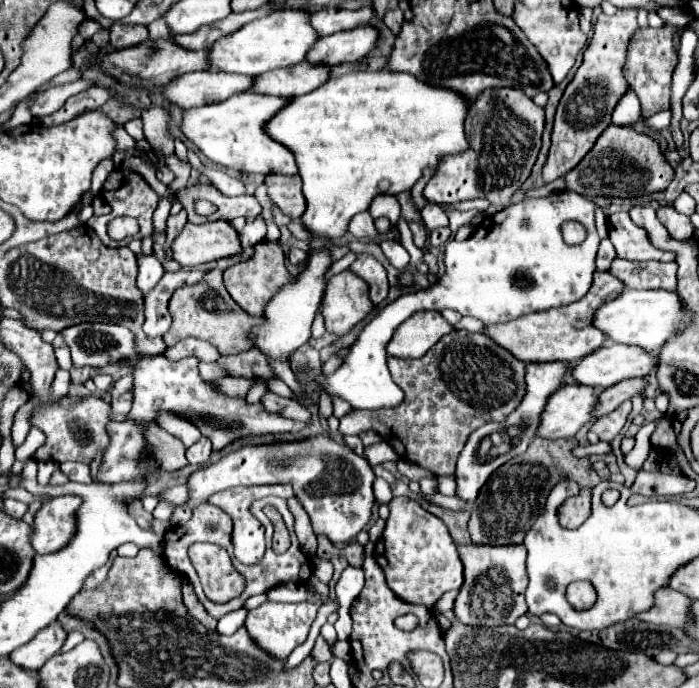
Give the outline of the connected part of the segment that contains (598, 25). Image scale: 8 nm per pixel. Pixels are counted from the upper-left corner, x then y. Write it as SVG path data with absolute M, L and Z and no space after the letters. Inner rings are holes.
M619 9L615 15L601 13L595 21L593 37L583 53L583 63L577 69L575 77L567 85L555 115L553 125L553 143L549 149L547 163L543 165L545 183L553 179L565 177L577 163L593 149L599 135L611 125L611 113L619 99L627 93L629 83L625 79L623 67L627 61L629 43L639 29L637 25L637 11L635 9Z

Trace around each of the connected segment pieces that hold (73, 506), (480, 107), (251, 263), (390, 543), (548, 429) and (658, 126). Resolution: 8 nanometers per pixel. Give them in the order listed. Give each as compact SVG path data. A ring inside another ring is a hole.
M73 493L53 497L41 505L33 519L31 545L37 553L53 553L73 537L75 511L83 500Z
M501 87L485 89L471 103L465 117L469 149L447 155L437 165L437 173L427 183L423 195L431 203L457 203L483 197L491 203L489 215L511 207L511 195L529 177L541 149L545 109L535 105L523 91Z
M261 241L259 245L255 245L255 255L253 259L245 261L245 263L237 263L229 269L223 271L223 279L225 279L225 287L229 291L229 295L233 297L233 301L247 311L249 315L261 315L265 303L275 295L277 287L289 283L289 279L293 279L285 267L285 255L279 243L267 243Z
M409 497L391 499L391 513L387 517L387 527L375 545L375 561L383 569L389 589L405 603L433 607L445 591L459 589L463 583L463 565L461 565L459 553L457 553L457 545L449 537L449 529L445 527L445 523L439 517L425 511L415 499L409 499Z
M577 383L555 391L541 413L537 437L543 439L573 439L573 435L591 421L591 409L597 403L597 389Z
M667 109L667 111L659 111L659 113L651 115L649 119L645 119L645 125L647 125L647 129L659 133L659 131L665 131L669 127L669 119L671 119L671 111Z

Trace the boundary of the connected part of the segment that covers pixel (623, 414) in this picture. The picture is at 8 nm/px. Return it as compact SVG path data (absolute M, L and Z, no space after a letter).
M625 401L625 403L623 403L621 407L617 407L613 413L609 413L609 415L605 415L605 417L593 421L591 429L599 435L601 441L607 441L607 443L609 443L615 435L621 433L623 425L625 425L625 421L627 421L629 411L631 411L631 401Z

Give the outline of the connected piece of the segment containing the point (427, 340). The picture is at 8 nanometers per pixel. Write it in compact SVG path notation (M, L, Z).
M419 311L397 327L387 345L387 357L419 359L451 331L453 327L449 327L439 311Z

